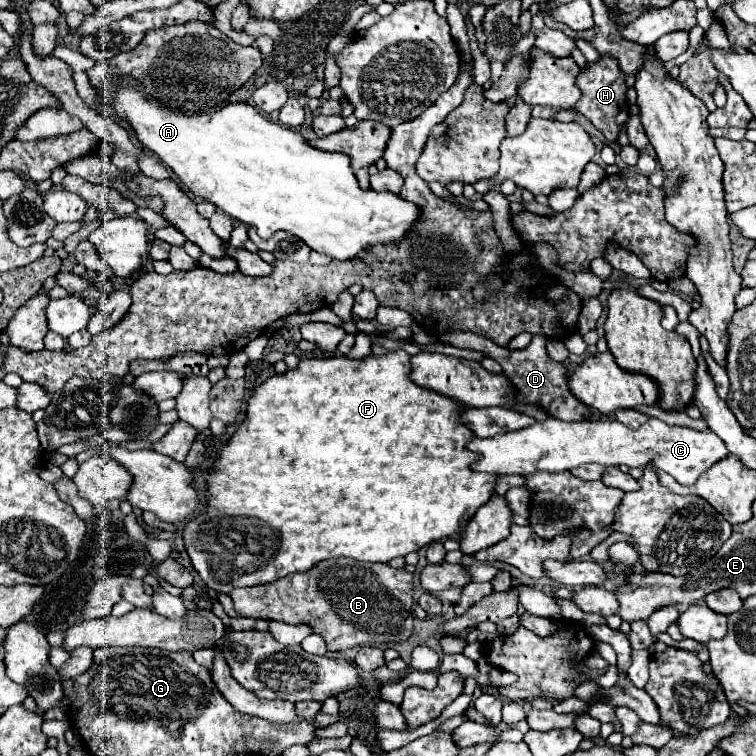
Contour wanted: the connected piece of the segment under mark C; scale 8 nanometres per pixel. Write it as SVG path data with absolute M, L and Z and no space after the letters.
M546 419L546 421L536 421L532 427L520 429L520 431L510 431L510 433L500 433L488 439L474 437L466 449L474 451L480 455L476 463L470 465L472 471L480 473L494 473L494 475L530 475L532 471L550 471L550 473L560 473L568 471L572 467L584 465L584 463L600 463L600 465L628 465L628 467L646 467L654 465L668 475L672 475L680 485L690 487L696 483L696 479L718 459L724 459L728 455L724 441L712 433L712 431L696 431L688 427L670 427L658 419L648 419L640 429L630 429L624 427L618 421L602 421L602 419L586 419L578 423L566 423L558 419Z

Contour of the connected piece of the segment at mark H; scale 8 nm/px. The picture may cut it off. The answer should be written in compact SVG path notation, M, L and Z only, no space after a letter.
M602 55L596 63L586 63L576 77L576 85L580 87L580 101L574 105L574 111L582 113L586 119L594 123L594 127L606 137L608 143L614 143L622 131L622 125L628 119L628 101L626 101L626 75L618 67L618 59L612 55Z

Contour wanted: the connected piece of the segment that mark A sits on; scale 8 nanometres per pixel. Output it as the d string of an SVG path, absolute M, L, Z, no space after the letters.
M118 87L110 97L102 99L102 104L134 129L138 141L158 155L192 195L214 203L232 219L256 227L258 235L264 239L276 231L290 231L310 249L328 255L332 261L344 263L354 261L360 249L366 249L368 245L402 239L418 217L416 205L394 193L376 193L372 189L362 191L350 167L350 159L344 153L326 153L310 147L298 131L280 123L270 123L248 103L228 103L214 113L183 113L150 98L132 87Z

